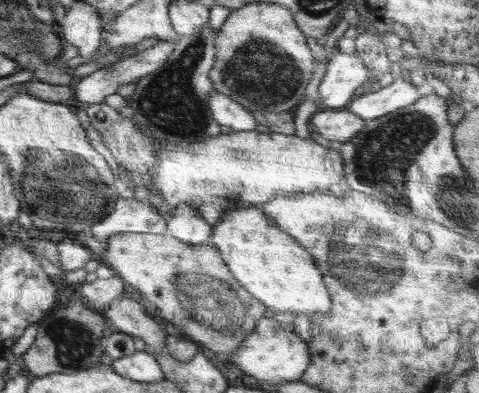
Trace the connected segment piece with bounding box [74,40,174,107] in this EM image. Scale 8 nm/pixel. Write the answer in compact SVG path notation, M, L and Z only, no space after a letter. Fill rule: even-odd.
M157 40L156 43L148 47L147 50L138 52L135 56L129 56L129 58L125 58L125 60L117 61L112 67L98 69L97 72L90 74L90 76L82 78L82 80L76 84L74 103L83 107L103 104L104 99L108 95L117 93L117 89L120 86L137 82L144 76L150 74L150 72L153 72L153 70L158 69L161 64L166 63L166 60L173 52L173 47L173 42Z

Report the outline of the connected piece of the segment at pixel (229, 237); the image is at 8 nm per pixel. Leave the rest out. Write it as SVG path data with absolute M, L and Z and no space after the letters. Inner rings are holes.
M260 206L228 210L226 214L222 214L222 220L212 225L209 241L219 250L226 266L240 286L243 286L253 298L262 302L266 309L276 313L293 313L294 316L305 314L308 317L312 314L328 314L332 310L331 297L320 270L316 268L315 260L312 260L312 255L289 234L278 230L262 212Z

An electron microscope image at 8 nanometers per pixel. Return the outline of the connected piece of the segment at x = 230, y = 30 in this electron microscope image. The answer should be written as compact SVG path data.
M250 2L228 15L222 29L215 33L213 40L215 60L209 80L213 90L243 106L248 112L252 110L266 110L266 112L284 112L304 100L307 85L315 71L315 54L307 46L307 37L298 30L292 20L292 12L278 4L266 2Z

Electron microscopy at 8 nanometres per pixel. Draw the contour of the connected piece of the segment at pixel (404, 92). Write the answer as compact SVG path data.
M398 75L390 86L354 98L346 108L362 120L369 121L406 107L422 96L416 86Z

